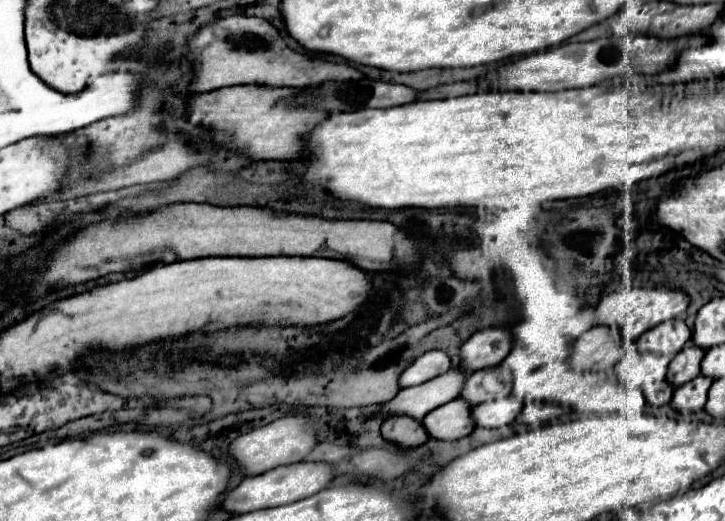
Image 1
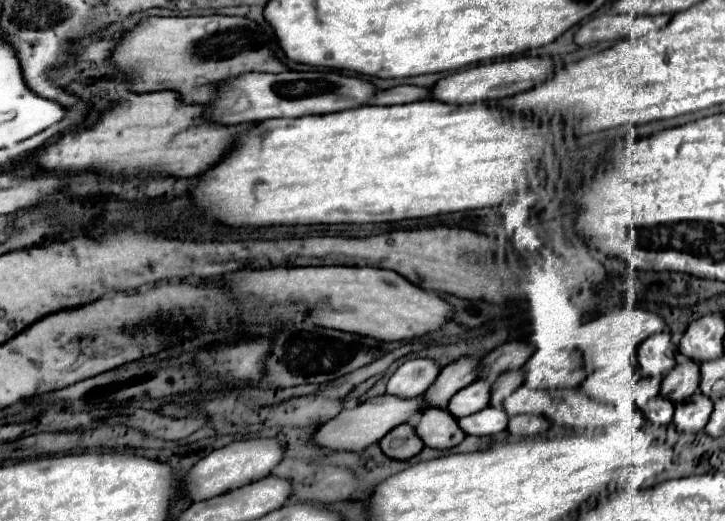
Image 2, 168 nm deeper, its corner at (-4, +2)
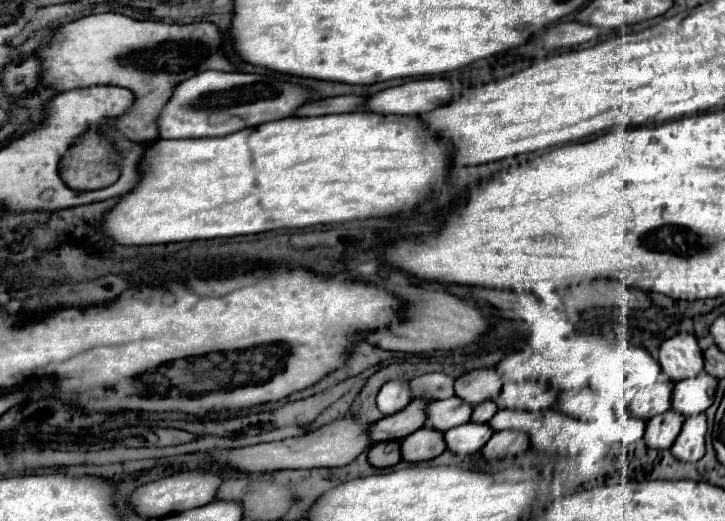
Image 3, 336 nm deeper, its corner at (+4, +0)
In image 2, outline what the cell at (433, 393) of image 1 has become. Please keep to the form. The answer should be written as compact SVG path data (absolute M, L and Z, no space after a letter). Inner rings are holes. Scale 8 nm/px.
M381 395L381 397L373 397L369 401L359 403L353 409L343 409L335 419L327 421L325 425L321 425L313 435L311 435L311 443L319 445L319 447L327 447L333 451L351 451L351 453L361 453L365 451L369 445L379 443L393 427L401 425L401 423L409 423L413 419L417 419L423 411L423 397L417 399L399 399L393 395Z

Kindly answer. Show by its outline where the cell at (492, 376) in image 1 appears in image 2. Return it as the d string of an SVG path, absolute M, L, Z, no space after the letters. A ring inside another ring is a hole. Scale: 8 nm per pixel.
M477 379L451 397L447 411L455 419L461 419L465 415L473 415L489 405L489 391L491 391L491 381Z

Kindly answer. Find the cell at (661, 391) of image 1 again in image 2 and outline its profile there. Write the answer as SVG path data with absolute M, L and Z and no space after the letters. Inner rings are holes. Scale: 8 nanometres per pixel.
M653 397L649 403L647 403L647 411L645 413L651 413L651 423L653 425L671 425L669 419L673 419L673 403L669 399L663 399L663 397ZM661 419L667 419L667 421L661 421Z

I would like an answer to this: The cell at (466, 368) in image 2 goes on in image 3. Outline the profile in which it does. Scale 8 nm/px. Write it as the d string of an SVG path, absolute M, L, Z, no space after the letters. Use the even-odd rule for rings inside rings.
M425 397L413 399L407 405L407 409L401 409L395 415L387 415L387 417L379 419L369 429L371 441L373 443L377 443L377 441L395 441L395 439L403 439L409 433L417 431L427 421L427 405L431 401L433 399L425 399Z

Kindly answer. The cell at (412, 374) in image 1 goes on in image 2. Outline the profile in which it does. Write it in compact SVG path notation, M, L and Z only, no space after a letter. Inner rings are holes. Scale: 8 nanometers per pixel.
M413 359L405 361L387 381L387 393L401 399L421 397L429 385L437 379L439 367L431 359Z

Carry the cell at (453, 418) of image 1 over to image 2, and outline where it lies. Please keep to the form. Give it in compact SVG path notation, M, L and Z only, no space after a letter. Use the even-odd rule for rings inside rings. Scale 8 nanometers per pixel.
M427 409L415 427L417 435L431 449L451 449L459 445L465 433L459 429L457 419L453 419L445 409Z

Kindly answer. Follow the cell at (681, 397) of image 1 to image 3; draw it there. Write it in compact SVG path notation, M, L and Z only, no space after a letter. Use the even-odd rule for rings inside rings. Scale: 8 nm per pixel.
M669 409L669 413L651 417L645 431L647 445L653 449L669 449L673 445L673 439L679 437L683 423L685 419L681 417L681 413L673 413L673 409Z

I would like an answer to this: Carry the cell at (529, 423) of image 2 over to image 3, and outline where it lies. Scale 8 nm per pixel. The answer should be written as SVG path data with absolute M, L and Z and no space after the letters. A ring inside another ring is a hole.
M505 429L493 433L489 443L483 447L483 455L487 459L499 459L499 457L509 457L523 453L529 447L529 437L523 431L515 429Z

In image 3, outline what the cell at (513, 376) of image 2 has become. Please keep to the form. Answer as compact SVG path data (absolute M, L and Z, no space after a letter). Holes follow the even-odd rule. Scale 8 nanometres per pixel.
M487 399L487 401L483 401L483 403L479 403L479 405L473 407L473 417L471 417L471 421L487 423L487 421L497 413L497 409L499 409L499 405L495 403L495 399Z

